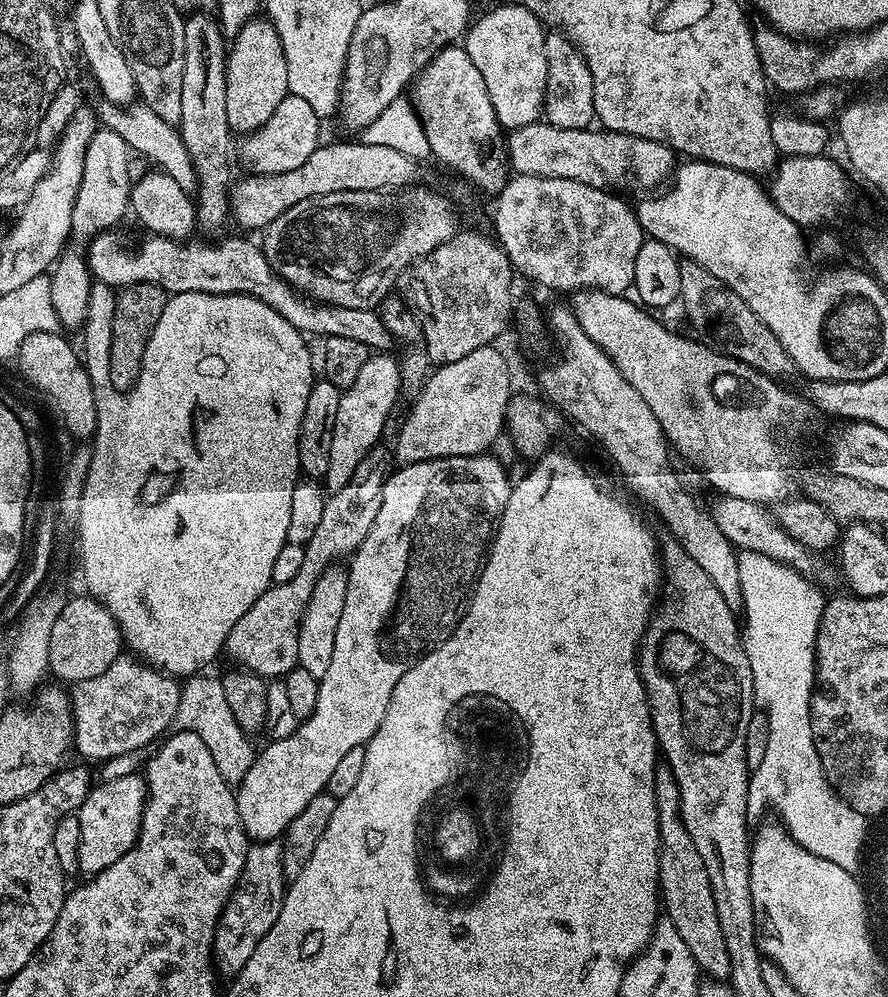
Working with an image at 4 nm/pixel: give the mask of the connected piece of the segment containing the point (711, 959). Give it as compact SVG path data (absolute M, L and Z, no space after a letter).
M657 767L654 778L654 802L658 806L660 835L660 895L666 919L674 922L686 950L694 954L694 962L705 977L727 981L730 977L730 954L722 942L722 926L718 926L718 909L714 907L714 890L706 875L706 862L694 847L694 838L686 830L680 816L680 791L672 769Z

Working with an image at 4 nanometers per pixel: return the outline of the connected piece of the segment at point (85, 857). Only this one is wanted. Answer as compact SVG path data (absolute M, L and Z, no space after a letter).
M113 775L105 784L97 783L75 813L80 827L78 866L84 874L95 874L114 866L140 837L140 819L144 813L146 781L143 775Z

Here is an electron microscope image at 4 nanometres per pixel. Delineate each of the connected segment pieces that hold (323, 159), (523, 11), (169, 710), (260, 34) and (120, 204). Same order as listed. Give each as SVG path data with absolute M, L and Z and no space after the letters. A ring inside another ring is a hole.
M340 140L337 144L321 143L294 170L282 170L278 174L251 174L230 192L230 216L244 228L267 228L278 214L286 214L290 206L306 202L306 198L318 198L322 194L335 192L383 192L399 190L417 183L417 161L393 147L368 145L356 140ZM237 187L237 188L236 188Z
M520 2L492 8L485 16L477 15L471 21L466 33L470 62L482 70L486 90L490 90L490 102L494 102L494 114L505 130L530 126L543 117L546 94L545 35L545 25Z
M132 654L114 658L109 669L96 678L73 683L70 695L75 751L88 760L112 762L120 754L151 745L151 740L159 741L173 727L181 685L177 677L153 668Z
M253 17L233 37L228 54L226 114L232 130L238 134L255 133L285 103L288 88L286 56L278 32L267 17Z
M101 127L86 147L85 165L83 167L81 186L74 200L71 235L92 238L99 233L115 229L116 223L130 212L132 185L134 176L128 173L128 156L130 149L127 142L114 130Z

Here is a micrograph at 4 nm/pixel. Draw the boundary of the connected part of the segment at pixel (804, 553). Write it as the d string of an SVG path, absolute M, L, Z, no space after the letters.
M721 495L719 499L720 501L713 508L710 508L710 515L716 521L718 530L722 530L722 534L726 534L726 538L737 549L766 554L770 558L790 566L798 574L814 578L817 585L825 586L824 584L831 582L831 566L823 564L820 561L823 559L817 553L811 552L806 546L802 546L802 542L790 538L790 534L786 534L786 530L765 505L755 504L733 496Z

